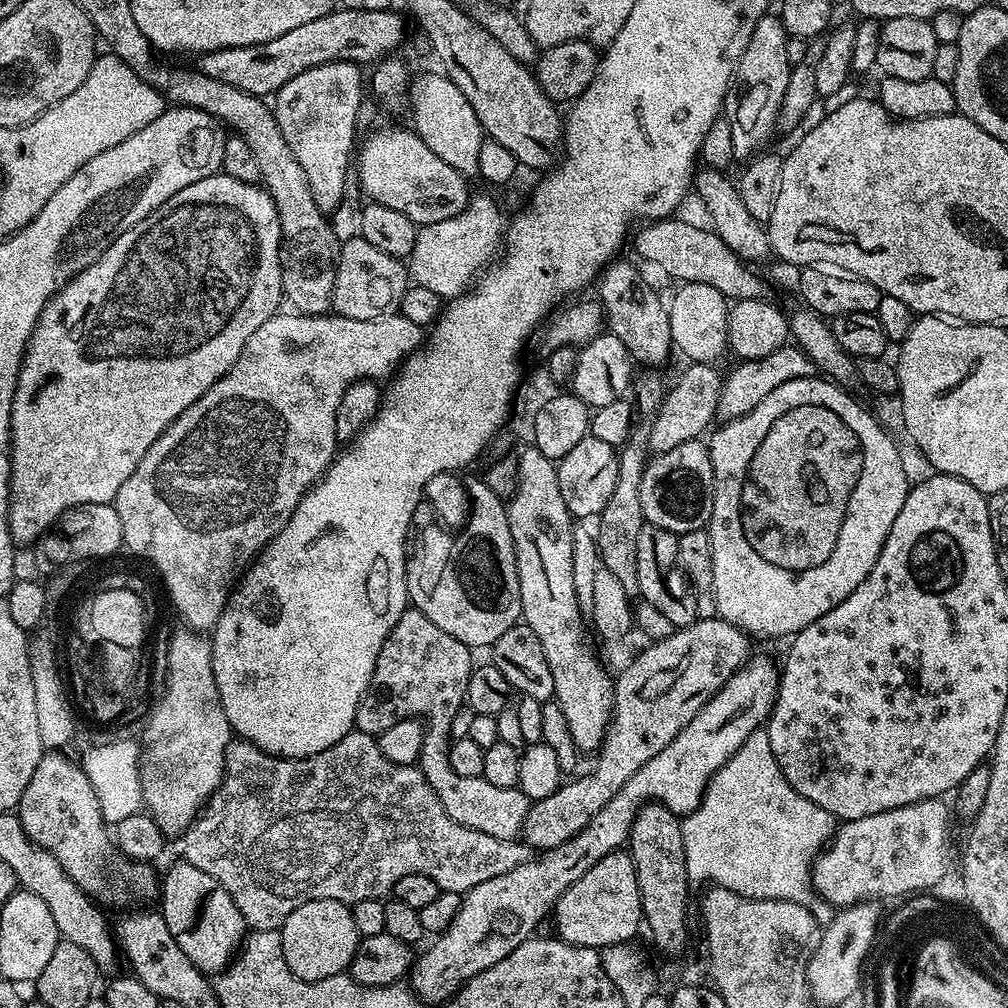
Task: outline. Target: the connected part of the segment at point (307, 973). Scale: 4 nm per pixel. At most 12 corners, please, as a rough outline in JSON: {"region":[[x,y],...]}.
{"region":[[298,906],[278,931],[306,982],[347,973],[362,939],[351,907]]}

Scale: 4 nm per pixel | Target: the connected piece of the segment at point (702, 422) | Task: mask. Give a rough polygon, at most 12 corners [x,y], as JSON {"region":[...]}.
{"region":[[692,362],[667,389],[653,453],[701,439],[717,419],[722,372]]}

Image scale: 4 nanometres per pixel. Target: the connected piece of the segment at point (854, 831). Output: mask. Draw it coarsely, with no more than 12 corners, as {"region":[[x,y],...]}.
{"region":[[943,799],[843,821],[812,864],[837,909],[932,890]]}

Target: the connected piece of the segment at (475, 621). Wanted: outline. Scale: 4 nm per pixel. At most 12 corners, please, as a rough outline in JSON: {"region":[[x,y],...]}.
{"region":[[472,474],[471,511],[415,533],[411,607],[473,650],[521,623],[505,501]]}

